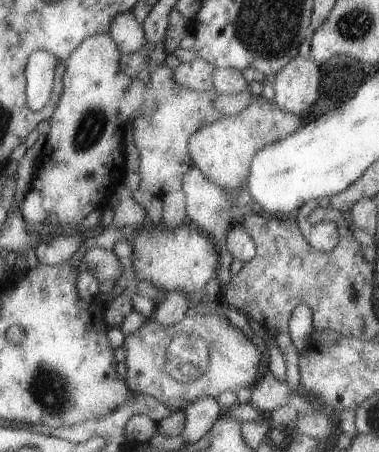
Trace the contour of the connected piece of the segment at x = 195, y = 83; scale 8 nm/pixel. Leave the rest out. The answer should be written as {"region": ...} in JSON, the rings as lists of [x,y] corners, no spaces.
{"region":[[[195,57],[190,62],[180,63],[173,70],[173,79],[178,86],[193,91],[210,91],[213,88],[211,74],[215,66]]]}

